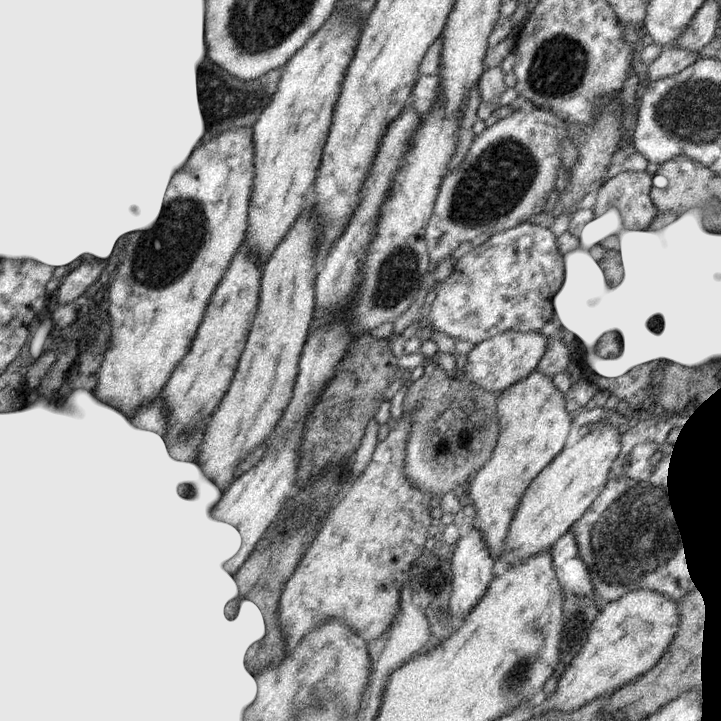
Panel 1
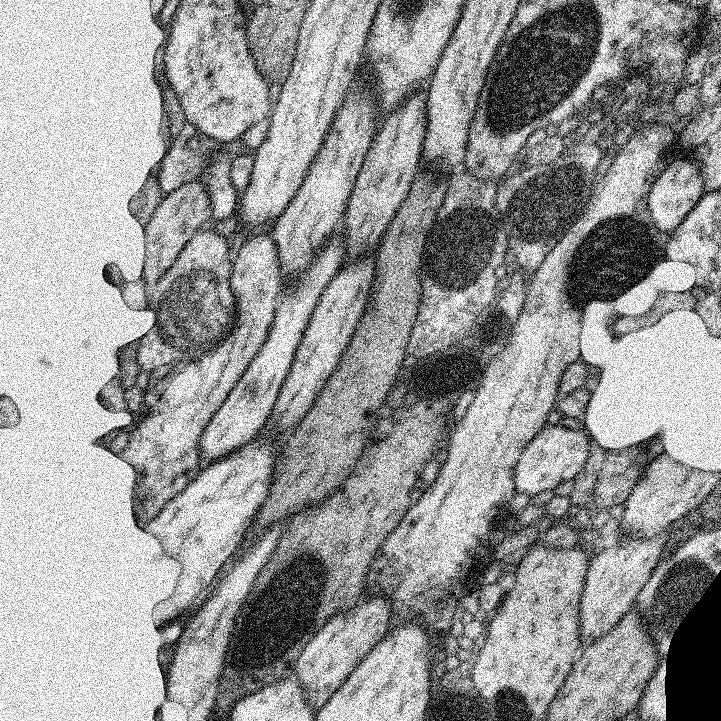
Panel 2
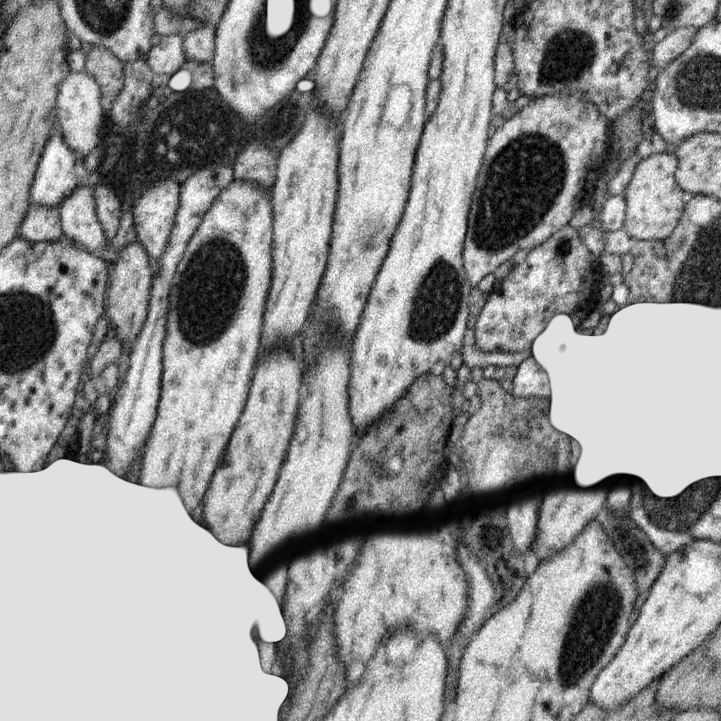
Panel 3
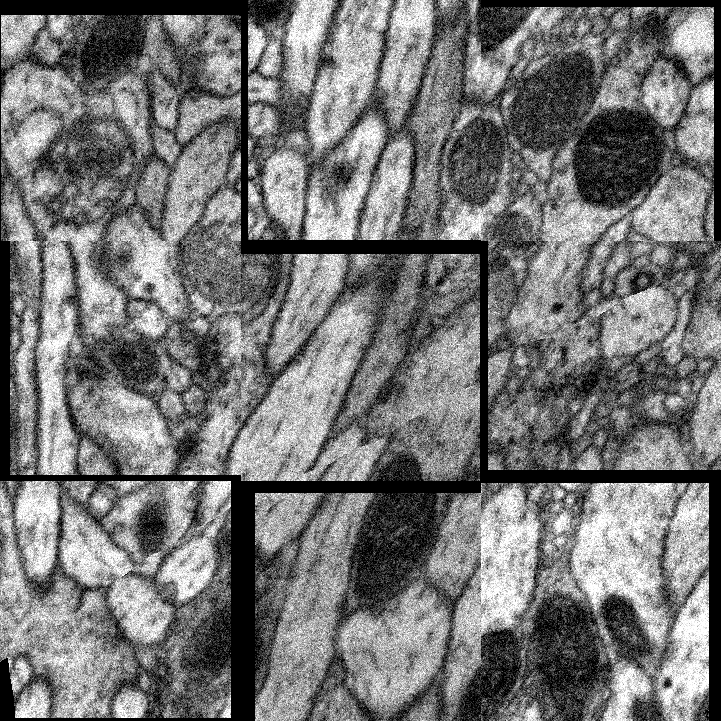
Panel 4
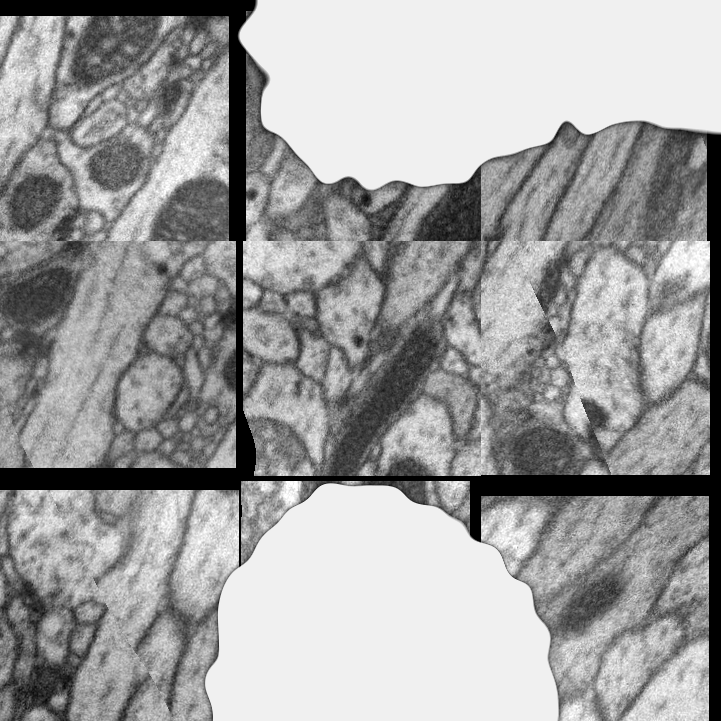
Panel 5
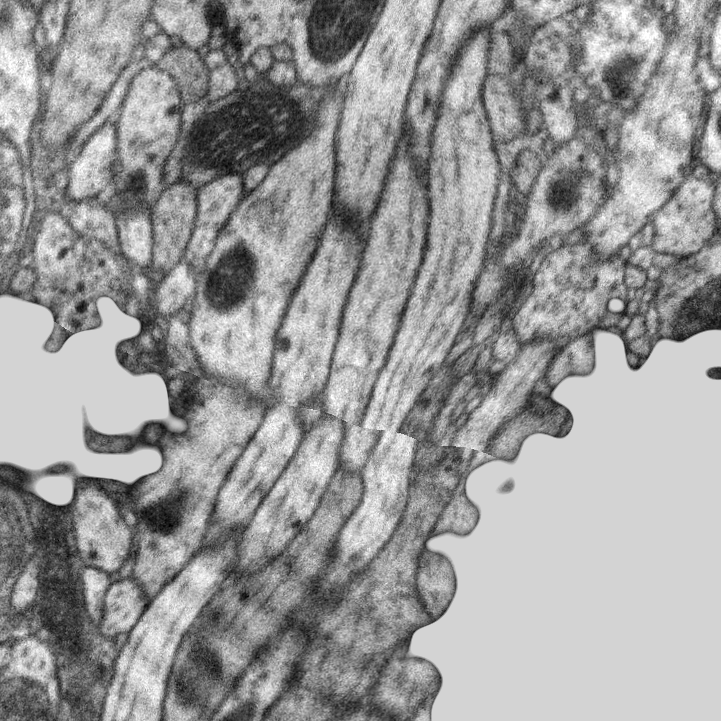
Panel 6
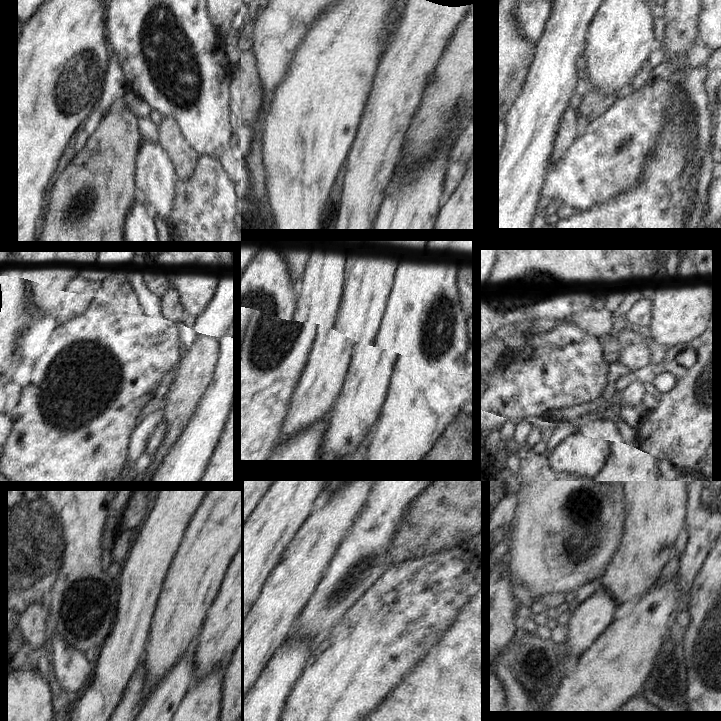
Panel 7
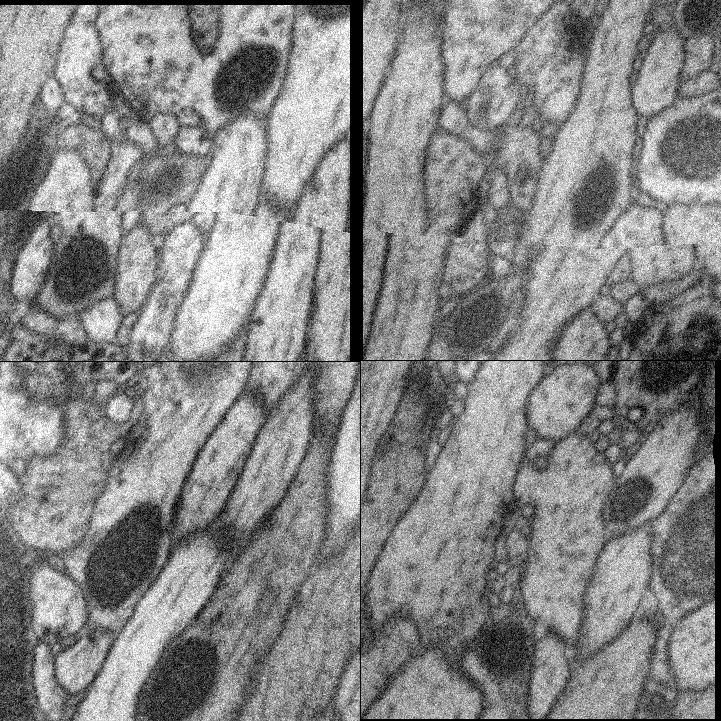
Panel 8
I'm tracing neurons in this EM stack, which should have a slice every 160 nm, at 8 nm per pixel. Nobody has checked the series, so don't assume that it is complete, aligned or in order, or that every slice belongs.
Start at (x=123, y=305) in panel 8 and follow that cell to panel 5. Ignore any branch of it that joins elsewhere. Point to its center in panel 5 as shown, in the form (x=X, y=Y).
(x=473, y=464)

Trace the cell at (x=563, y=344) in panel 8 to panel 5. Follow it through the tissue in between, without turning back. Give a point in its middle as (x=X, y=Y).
(x=168, y=336)

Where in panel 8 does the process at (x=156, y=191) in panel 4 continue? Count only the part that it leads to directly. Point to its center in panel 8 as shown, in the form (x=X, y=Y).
(x=91, y=143)

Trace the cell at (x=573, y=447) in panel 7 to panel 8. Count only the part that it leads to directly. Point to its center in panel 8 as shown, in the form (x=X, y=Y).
(x=558, y=406)

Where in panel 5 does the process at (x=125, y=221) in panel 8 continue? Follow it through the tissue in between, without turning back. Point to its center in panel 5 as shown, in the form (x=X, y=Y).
(x=6, y=646)

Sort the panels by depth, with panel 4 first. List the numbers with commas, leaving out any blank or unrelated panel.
4, 2, 5, 8, 6, 1, 3, 7

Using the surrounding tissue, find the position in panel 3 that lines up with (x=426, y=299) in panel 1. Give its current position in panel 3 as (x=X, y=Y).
(x=472, y=320)

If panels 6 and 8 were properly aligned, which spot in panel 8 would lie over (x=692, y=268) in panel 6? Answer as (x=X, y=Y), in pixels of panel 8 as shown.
(x=675, y=296)

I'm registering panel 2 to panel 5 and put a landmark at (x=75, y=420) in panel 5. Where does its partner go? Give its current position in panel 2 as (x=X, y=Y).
(x=471, y=490)

